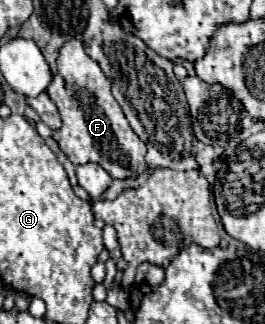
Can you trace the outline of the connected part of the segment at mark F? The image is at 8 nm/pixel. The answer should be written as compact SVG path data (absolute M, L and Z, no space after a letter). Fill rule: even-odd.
M71 39L61 47L57 59L57 75L47 89L47 95L57 105L63 127L59 135L53 133L53 139L59 143L61 151L73 165L99 163L113 179L135 177L145 169L145 143L133 133L129 121L125 119L119 103L111 93L109 79L101 73L97 61L93 61L85 51L79 39Z

